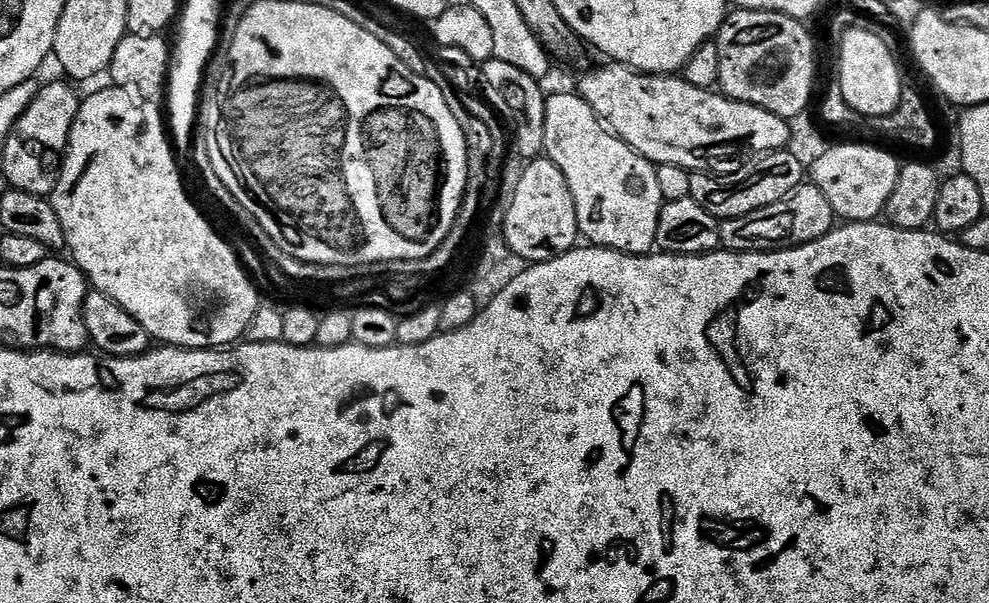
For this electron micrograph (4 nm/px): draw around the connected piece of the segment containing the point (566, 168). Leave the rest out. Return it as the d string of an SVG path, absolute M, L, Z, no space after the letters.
M556 92L553 96L551 93L544 101L546 122L543 155L552 160L558 170L562 170L562 178L566 178L570 194L574 194L581 237L589 245L609 248L626 256L649 255L656 248L658 218L666 203L662 198L662 190L658 190L657 165L645 156L639 156L626 141L606 127L583 96L572 92Z

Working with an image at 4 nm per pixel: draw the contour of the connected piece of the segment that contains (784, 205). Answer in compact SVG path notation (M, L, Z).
M810 182L800 184L782 202L762 206L750 214L720 221L720 248L725 252L781 252L814 242L832 231L838 217L832 213L826 194Z

